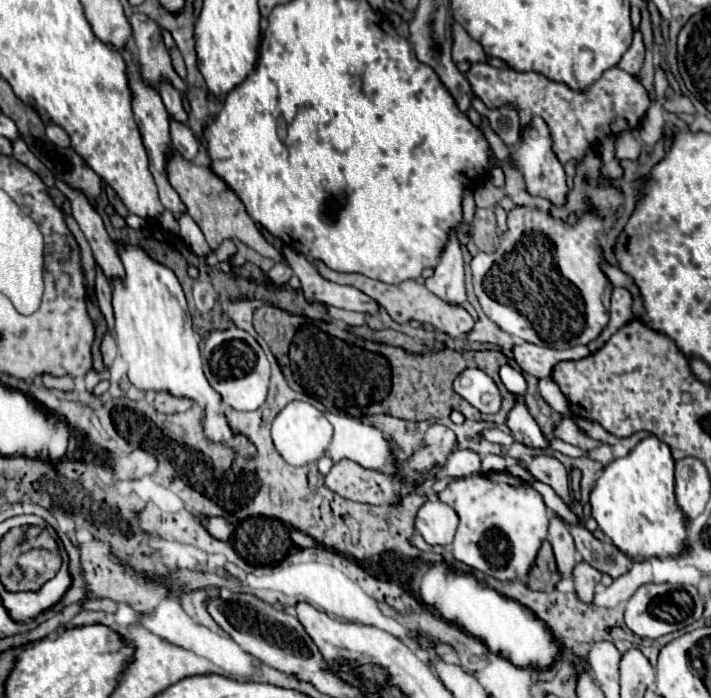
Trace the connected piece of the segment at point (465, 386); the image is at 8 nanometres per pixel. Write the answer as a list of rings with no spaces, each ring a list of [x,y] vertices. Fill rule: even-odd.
[[[462,371],[454,379],[454,391],[480,413],[498,413],[502,405],[496,383],[484,371]]]

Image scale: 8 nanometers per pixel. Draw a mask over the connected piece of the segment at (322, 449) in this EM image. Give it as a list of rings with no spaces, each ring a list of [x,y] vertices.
[[[292,401],[276,415],[272,423],[272,439],[274,439],[276,451],[284,457],[286,463],[308,465],[318,461],[326,453],[332,439],[332,425],[326,419],[326,415],[318,411],[314,405],[304,401]]]

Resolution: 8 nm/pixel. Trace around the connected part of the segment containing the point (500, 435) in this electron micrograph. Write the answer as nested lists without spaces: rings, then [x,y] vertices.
[[[488,429],[488,431],[484,431],[482,437],[488,439],[490,443],[498,443],[498,445],[504,445],[504,447],[512,445],[512,441],[514,441],[512,435],[506,433],[506,431],[502,431],[502,429]]]

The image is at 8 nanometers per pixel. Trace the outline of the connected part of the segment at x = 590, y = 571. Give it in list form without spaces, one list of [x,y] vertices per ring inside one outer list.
[[[580,561],[574,567],[574,585],[576,585],[576,595],[590,603],[594,597],[594,587],[600,583],[600,571],[596,571],[594,567],[590,567],[586,561]]]

